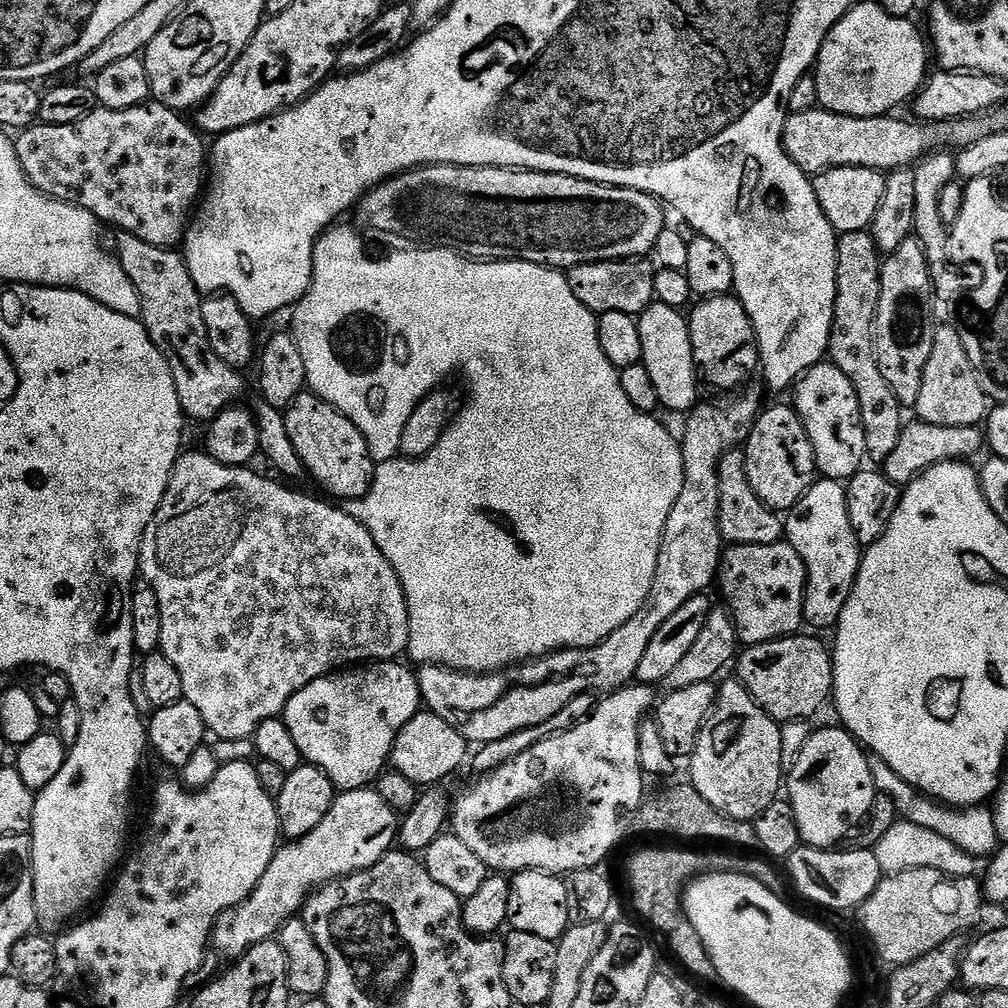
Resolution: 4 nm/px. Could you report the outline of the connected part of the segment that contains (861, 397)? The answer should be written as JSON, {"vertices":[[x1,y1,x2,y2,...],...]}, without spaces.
{"vertices":[[871,231,845,232,836,241,836,301,832,333,828,343,827,359,854,386,858,394,858,410,866,438,866,456,869,461,883,462,898,446,906,423,905,409,898,402,894,390,882,378,876,361,876,315,880,301,880,266,882,253,874,242]]}

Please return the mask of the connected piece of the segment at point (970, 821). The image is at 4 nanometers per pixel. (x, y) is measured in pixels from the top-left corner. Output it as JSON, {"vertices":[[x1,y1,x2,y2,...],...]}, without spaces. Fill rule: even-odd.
{"vertices":[[869,755,868,765,870,774,874,774,877,793,881,796,889,796,893,800,899,819,909,820,914,826,922,826,926,830,934,830,934,834,942,834,942,838,950,838,954,846,977,858,991,857,997,851,996,817,991,807,949,808,947,804,933,800,931,796,926,796,914,786,910,786,910,782,894,774,894,770,890,770,890,766,882,758]]}

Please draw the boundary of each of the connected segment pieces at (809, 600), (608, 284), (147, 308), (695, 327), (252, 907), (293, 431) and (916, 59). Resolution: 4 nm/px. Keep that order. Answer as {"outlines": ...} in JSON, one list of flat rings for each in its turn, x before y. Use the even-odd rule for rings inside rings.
{"outlines":[[[817,479,810,490,786,516,786,542,798,550,798,558,806,566,808,581,804,587,804,624,812,628,835,629,840,622,840,615,854,590,854,582,858,578,862,546,854,534,854,526,850,526,850,510,848,509,848,490,841,481]],[[603,260,593,264,578,264,575,268,567,269,566,275,570,282,570,290,574,290,574,298,582,302,582,306,591,312,621,312,639,317,654,302,654,269,651,263,635,260]],[[120,232,117,237,114,252,140,299,139,319,170,366,185,417,189,421,210,422,220,409,233,407,239,401,236,399,244,392,244,380,210,346,202,318,204,300,194,286,194,278,190,278,188,263,179,251,150,246,150,242,142,242,142,238,134,238,128,232]],[[735,295,710,296,701,299,699,303,688,316,690,342,699,369,698,376,710,387,728,392,738,387,752,371,755,373,759,369,760,352,756,349,756,331,742,302]],[[375,787,340,792,330,806,330,814,326,814,326,818,322,818,322,822,318,822,318,826,314,826,310,834,300,840,281,843,277,847,258,886,231,913,232,921,228,924,228,932,213,931,210,948,214,956,216,952,220,960,241,960,250,948,258,946,263,940,273,939,281,926,303,909,309,893,321,884,374,866,388,855,388,840,395,841,397,836,398,813,380,797]],[[305,390,284,412,286,431,298,458,304,463,304,471,313,476,329,497,340,502,360,500,370,490,374,457,370,454,368,443,363,434,334,406,327,404,322,397],[340,499,340,500,339,500]],[[862,2,856,8,852,8,844,15,837,24,828,31,828,37,824,39,824,45,820,47,820,55,816,57,814,65,814,75,816,78,816,85,818,86,818,98,820,99,819,107,825,108,828,112,837,112,838,114,846,114,847,116,857,116,858,118,870,118,871,116,887,116,896,108,899,104,904,104,913,99,916,93,920,91,925,79,926,71,924,70,928,66,928,60,930,64,930,50,926,45,926,36,923,31,920,32,912,25,911,19,903,20,902,18,894,18,890,14,886,14,886,10,882,10,879,3]]]}

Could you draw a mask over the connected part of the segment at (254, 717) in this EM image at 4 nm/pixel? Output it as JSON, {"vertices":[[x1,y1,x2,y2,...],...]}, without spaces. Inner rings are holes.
{"vertices":[[197,450,189,454,181,455,176,461,172,477,168,483,166,494,162,498,160,508,156,512,156,517,150,522,150,526,144,535,144,545,140,547,140,572,143,579,148,581,149,586,154,590,154,594,158,594,158,606,162,606,162,638,160,639,159,651,163,652,166,658,170,658,170,662,174,665,174,670,178,670,178,675,182,678,182,690,184,691,184,699,190,702,190,706,196,707,198,714,202,714,202,722,205,729,209,733,213,732,216,740,247,740,255,737,258,726,262,726,262,722,267,720,275,720,283,713,284,708,290,702,290,698,294,698,294,694,298,694,298,690,302,690,310,682,314,682,318,678,335,673,337,670,347,669,349,666,360,666,365,662,396,662,401,659,408,651,408,643,410,642,410,618,408,617,408,603,406,602,406,594,402,582,398,578,398,574,394,574,394,566,390,566,390,562,386,562,386,554,382,554,382,550,378,550,378,542,374,542,374,538,370,534,370,530,366,530,366,526,362,526,362,522,358,522,343,507,337,506,335,503,329,502,327,499,315,500,312,496,307,496,304,492,295,492,295,487,285,486,283,483,275,484,272,480,267,480,264,476,259,476,256,472,251,472,251,467,231,468,230,466,222,466,222,462,214,462,214,458,210,458,203,451]]}

